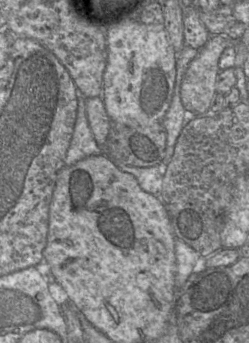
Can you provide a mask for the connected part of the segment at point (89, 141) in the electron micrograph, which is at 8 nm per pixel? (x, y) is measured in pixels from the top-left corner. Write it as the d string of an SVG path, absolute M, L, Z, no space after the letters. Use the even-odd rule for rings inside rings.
M77 89L77 116L72 139L64 160L65 166L72 166L89 156L103 154L91 132L86 115L86 98Z

